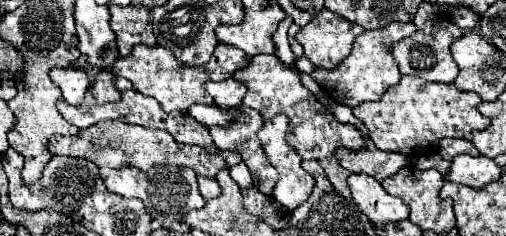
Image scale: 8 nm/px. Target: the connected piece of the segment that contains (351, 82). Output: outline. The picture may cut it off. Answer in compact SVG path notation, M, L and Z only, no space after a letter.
M394 22L386 28L380 28L380 30L370 30L370 32L362 32L356 42L354 42L354 50L350 52L350 56L334 70L322 70L322 68L316 68L312 72L312 78L322 86L322 90L334 98L338 104L346 104L350 108L362 104L362 102L368 102L368 100L378 100L382 98L382 94L400 82L400 70L398 70L398 64L394 62L394 56L392 56L392 46L394 42L414 34L416 28L414 24L402 24L402 22Z

